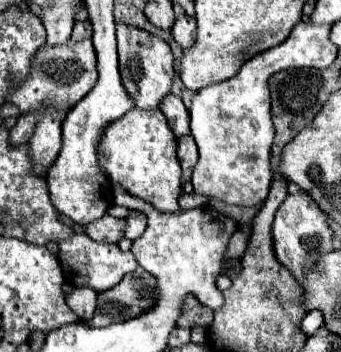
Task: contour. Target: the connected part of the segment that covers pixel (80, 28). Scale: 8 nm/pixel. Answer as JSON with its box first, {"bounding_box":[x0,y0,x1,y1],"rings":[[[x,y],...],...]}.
{"bounding_box":[71,23,91,41],"rings":[[[75,23],[71,39],[81,41],[81,39],[87,39],[87,37],[91,37],[91,23]]]}

